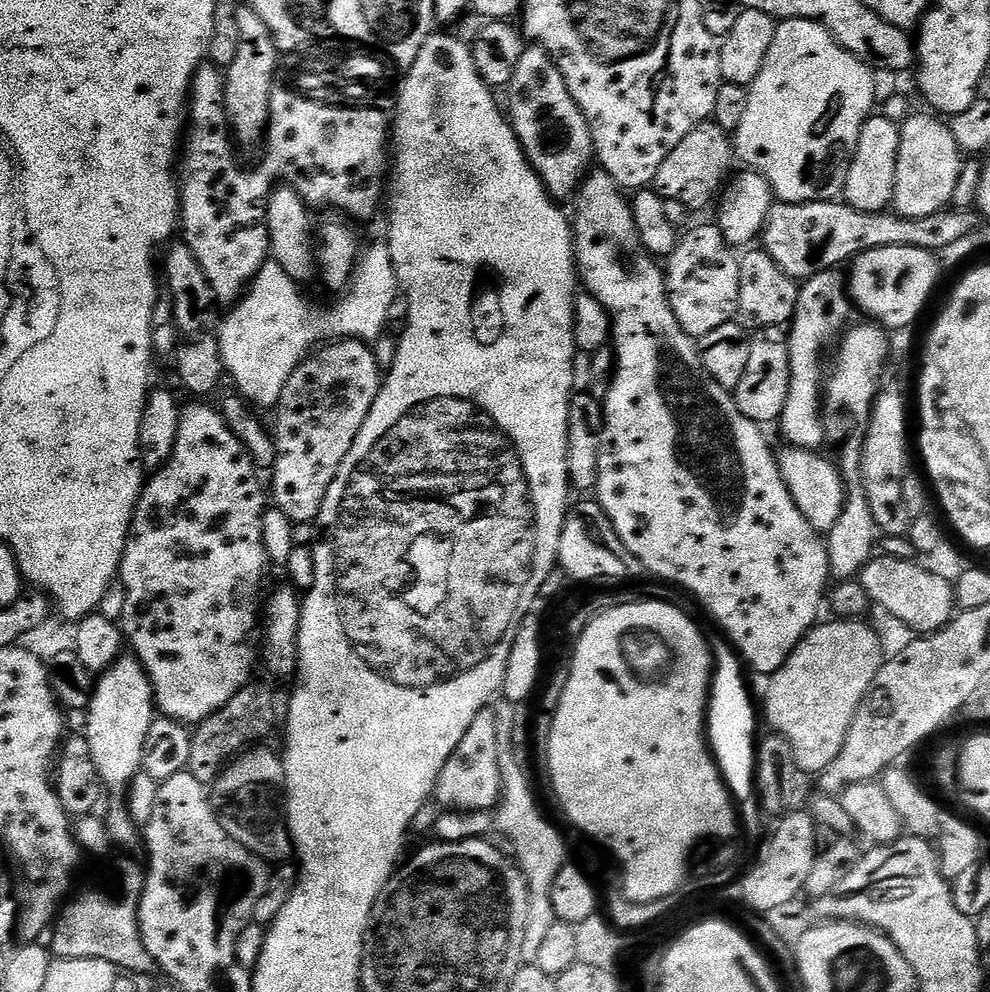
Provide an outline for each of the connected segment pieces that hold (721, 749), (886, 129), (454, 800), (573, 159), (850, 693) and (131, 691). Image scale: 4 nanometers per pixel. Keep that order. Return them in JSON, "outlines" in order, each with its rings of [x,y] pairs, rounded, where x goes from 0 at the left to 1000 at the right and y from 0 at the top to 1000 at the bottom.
{"outlines":[[[[720,648],[717,653],[721,666],[721,684],[717,691],[717,709],[713,719],[713,742],[736,799],[744,807],[756,806],[762,802],[762,775],[765,773],[762,748],[760,750],[764,742],[764,718],[752,695],[752,681],[747,678],[748,666],[738,648],[730,648]]],[[[882,115],[871,127],[865,154],[861,156],[861,166],[855,175],[852,201],[857,209],[866,210],[869,214],[892,214],[902,205],[901,197],[905,191],[905,164],[909,150],[909,125],[904,121],[895,119],[892,115]]],[[[494,712],[488,714],[479,728],[475,728],[475,736],[471,736],[467,748],[463,748],[459,760],[455,760],[440,789],[438,806],[445,810],[445,816],[460,820],[491,819],[504,811],[508,796],[509,789],[503,772],[501,715]]],[[[530,47],[527,58],[523,58],[523,67],[519,67],[519,79],[513,84],[511,96],[513,96],[511,113],[515,118],[517,130],[520,131],[525,147],[529,150],[529,158],[533,160],[534,167],[545,177],[549,191],[563,204],[570,204],[573,198],[581,199],[592,174],[600,165],[598,136],[588,111],[580,103],[564,67],[554,56],[551,48]]],[[[840,623],[837,629],[825,628],[810,643],[807,651],[785,677],[779,678],[776,695],[772,698],[772,718],[781,739],[788,739],[798,750],[804,773],[809,779],[827,780],[834,777],[846,762],[855,748],[856,737],[863,728],[864,718],[881,696],[885,680],[895,666],[895,658],[889,650],[889,641],[873,629],[872,624],[854,625]]],[[[132,659],[122,660],[102,678],[94,693],[93,706],[87,715],[88,751],[99,772],[106,797],[124,803],[135,783],[144,775],[147,743],[158,725],[157,702],[144,671]]]]}

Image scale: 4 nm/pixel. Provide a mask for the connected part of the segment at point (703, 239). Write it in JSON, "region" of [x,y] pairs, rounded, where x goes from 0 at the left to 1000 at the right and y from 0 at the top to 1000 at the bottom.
{"region":[[[722,225],[698,230],[684,241],[683,251],[673,259],[673,285],[685,329],[694,339],[706,341],[744,322],[747,258]]]}

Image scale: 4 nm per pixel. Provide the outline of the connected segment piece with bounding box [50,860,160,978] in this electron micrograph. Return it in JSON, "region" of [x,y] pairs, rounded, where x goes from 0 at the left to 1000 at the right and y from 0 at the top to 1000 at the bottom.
{"region":[[[129,868],[115,872],[102,897],[89,900],[62,920],[53,938],[51,958],[56,967],[99,966],[132,983],[145,984],[161,979],[161,973],[147,958],[141,938],[141,905],[145,897],[146,878]]]}

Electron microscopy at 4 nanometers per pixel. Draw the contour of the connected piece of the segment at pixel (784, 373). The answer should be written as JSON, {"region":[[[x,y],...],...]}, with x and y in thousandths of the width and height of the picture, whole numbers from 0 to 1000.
{"region":[[[791,330],[766,331],[759,336],[758,362],[749,385],[745,385],[741,402],[745,413],[769,429],[783,428],[794,409],[794,397],[798,397],[798,353],[796,337]]]}

